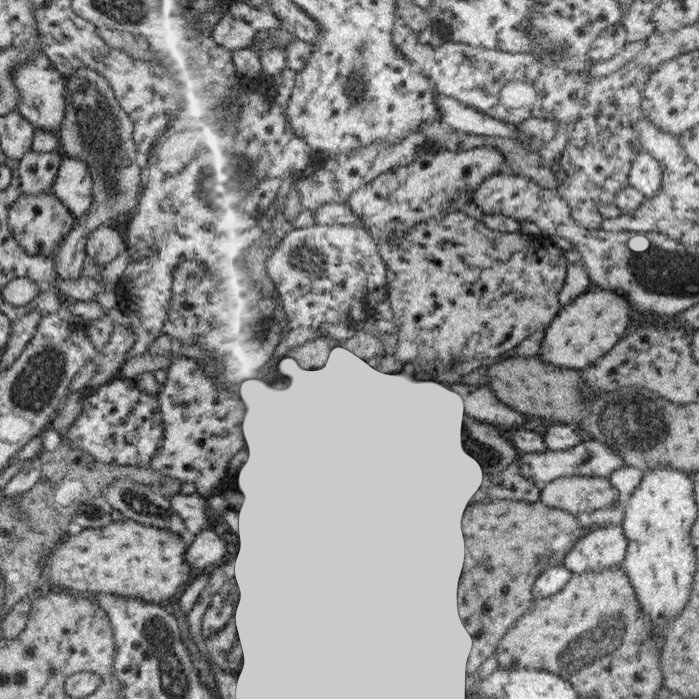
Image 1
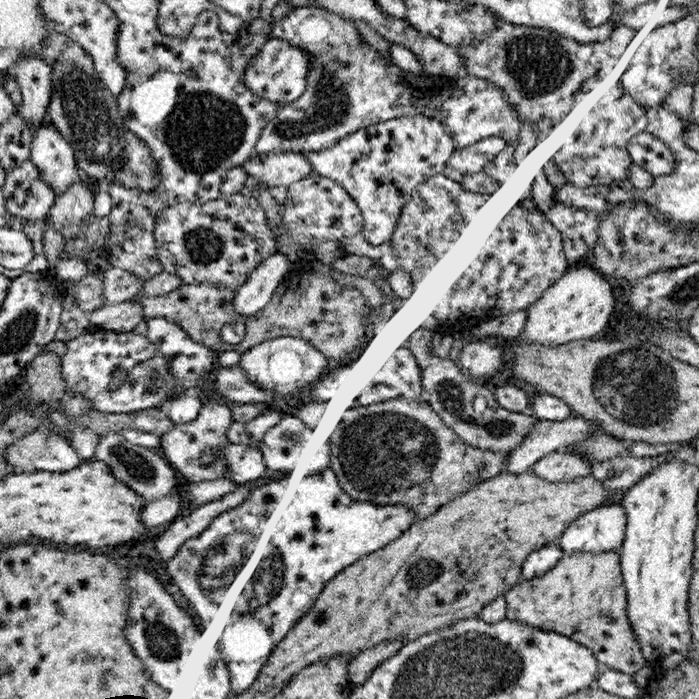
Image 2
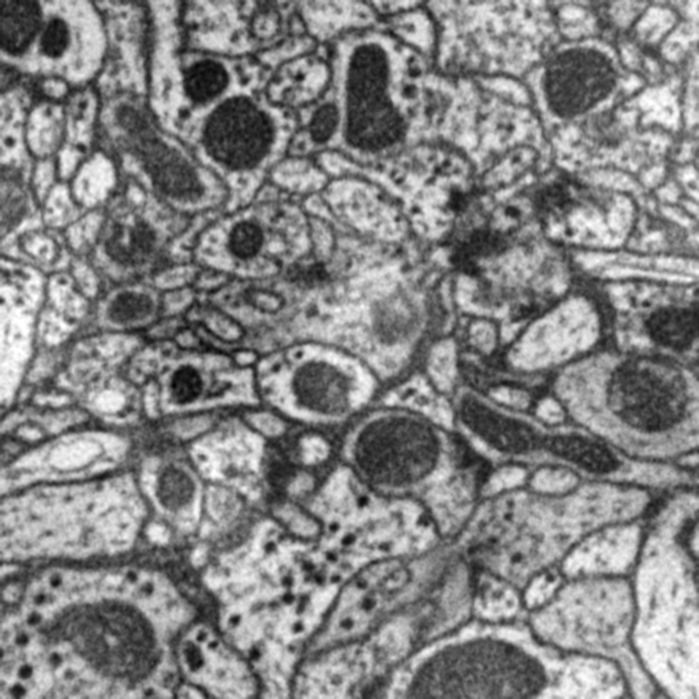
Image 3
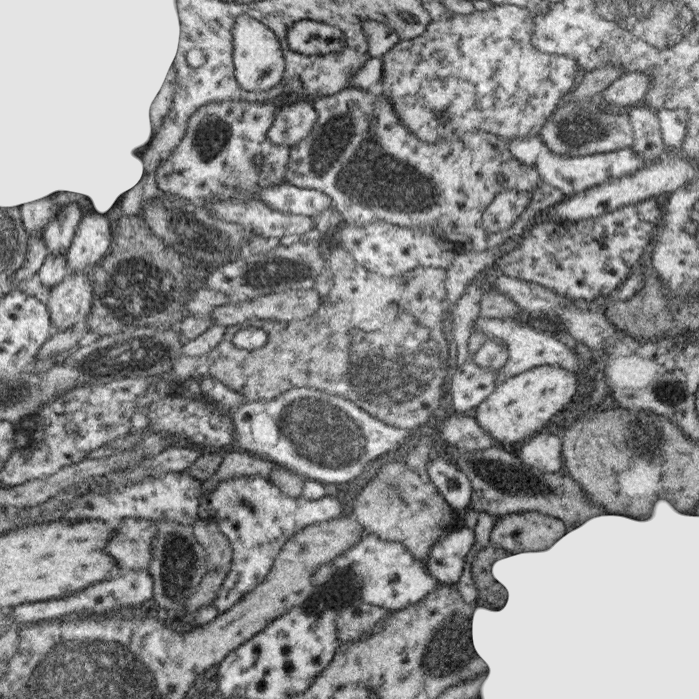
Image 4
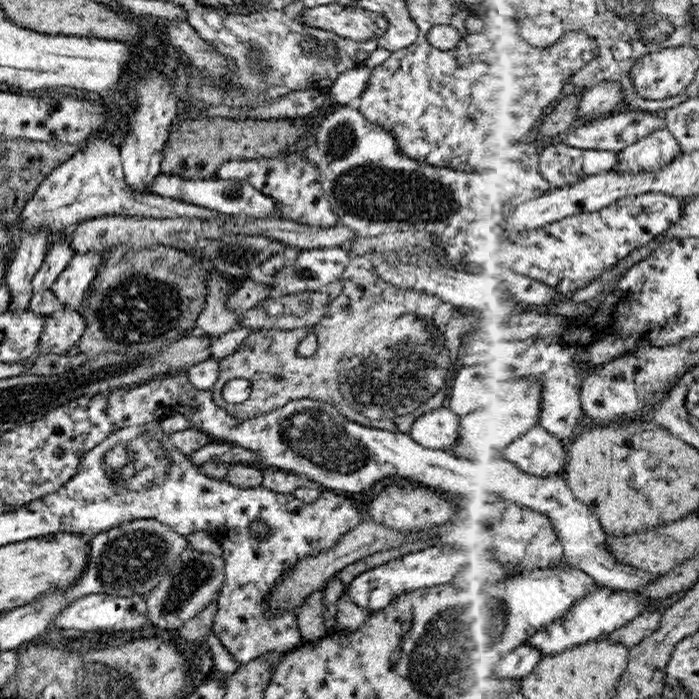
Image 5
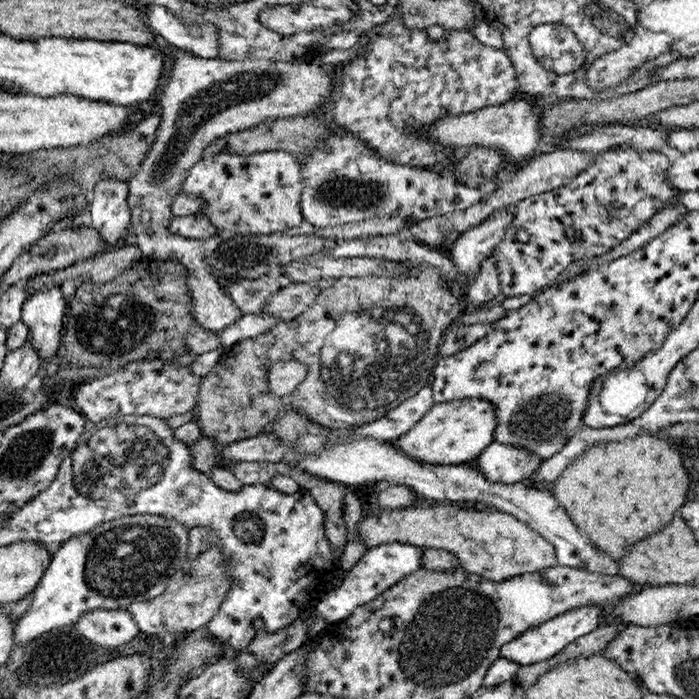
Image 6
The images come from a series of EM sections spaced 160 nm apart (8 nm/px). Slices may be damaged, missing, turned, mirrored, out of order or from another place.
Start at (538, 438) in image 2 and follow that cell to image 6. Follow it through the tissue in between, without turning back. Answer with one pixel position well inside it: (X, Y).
(381, 566)

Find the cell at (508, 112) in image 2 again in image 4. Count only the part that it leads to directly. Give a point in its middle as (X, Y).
(374, 170)

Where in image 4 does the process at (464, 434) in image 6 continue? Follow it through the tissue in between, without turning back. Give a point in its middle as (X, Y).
(522, 405)

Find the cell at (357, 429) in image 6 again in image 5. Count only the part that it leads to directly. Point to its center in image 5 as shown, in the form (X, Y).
(438, 429)

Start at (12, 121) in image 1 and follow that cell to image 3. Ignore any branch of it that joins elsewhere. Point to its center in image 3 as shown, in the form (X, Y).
(44, 128)

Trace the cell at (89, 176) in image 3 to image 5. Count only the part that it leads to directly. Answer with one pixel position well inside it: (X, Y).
(77, 277)

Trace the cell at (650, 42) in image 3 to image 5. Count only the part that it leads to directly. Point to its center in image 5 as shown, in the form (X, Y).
(601, 99)

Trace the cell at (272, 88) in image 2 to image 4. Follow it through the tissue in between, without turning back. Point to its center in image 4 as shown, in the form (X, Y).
(293, 122)

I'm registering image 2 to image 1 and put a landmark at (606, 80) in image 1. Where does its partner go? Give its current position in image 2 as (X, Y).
(592, 36)

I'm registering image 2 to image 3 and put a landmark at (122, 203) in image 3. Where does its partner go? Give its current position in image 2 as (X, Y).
(87, 204)

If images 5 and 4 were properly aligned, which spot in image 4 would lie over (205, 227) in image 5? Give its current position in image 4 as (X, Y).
(205, 220)

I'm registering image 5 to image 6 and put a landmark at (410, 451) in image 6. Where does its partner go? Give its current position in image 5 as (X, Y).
(427, 459)

